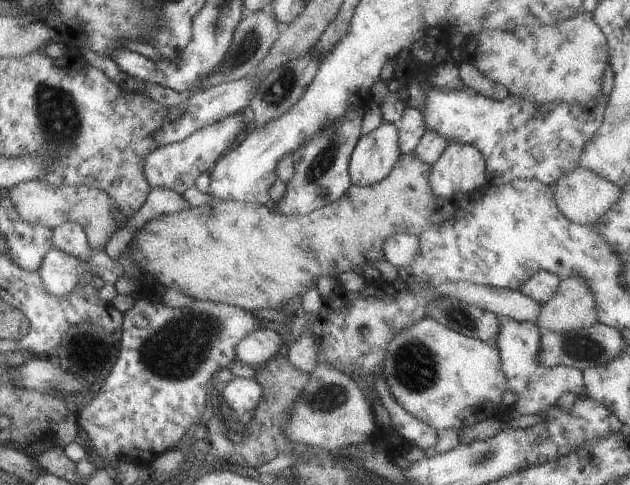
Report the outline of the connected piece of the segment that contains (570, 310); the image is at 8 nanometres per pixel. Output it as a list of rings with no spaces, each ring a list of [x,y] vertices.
[[[575,275],[562,278],[554,295],[542,304],[542,309],[534,320],[541,335],[568,330],[579,330],[596,321],[596,302],[588,284]]]

